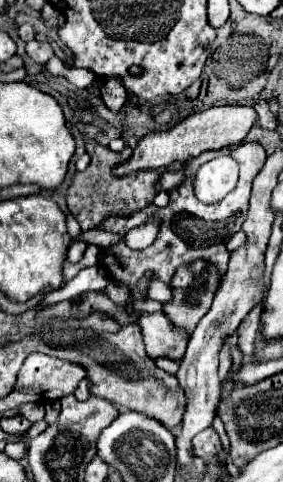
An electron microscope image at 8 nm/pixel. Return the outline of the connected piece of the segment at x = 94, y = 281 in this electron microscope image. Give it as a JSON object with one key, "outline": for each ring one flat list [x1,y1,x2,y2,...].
{"outline":[[96,264,96,266,84,268,82,272,78,272,78,276,74,276,70,282,66,282,66,286,62,286,62,290,46,292,39,305,44,309,56,302,76,298,88,290,104,290,108,282,110,282,108,272,100,264]]}

